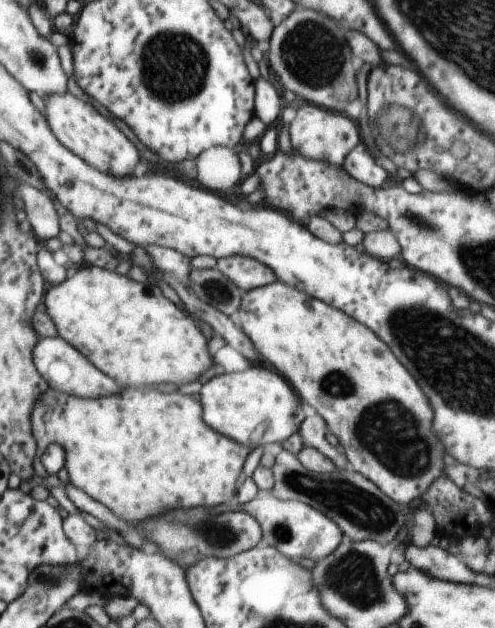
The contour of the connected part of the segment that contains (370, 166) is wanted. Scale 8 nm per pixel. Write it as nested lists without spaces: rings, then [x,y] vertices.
[[[363,142],[348,152],[342,168],[356,181],[372,188],[380,188],[388,180],[388,172]]]

